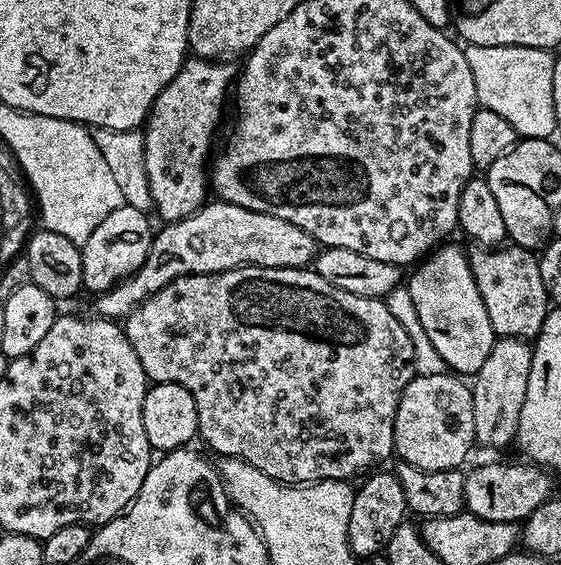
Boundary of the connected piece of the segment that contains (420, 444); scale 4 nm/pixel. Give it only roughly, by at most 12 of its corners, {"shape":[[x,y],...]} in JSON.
{"shape":[[416,375],[393,421],[394,454],[462,468],[476,446],[470,386]]}

